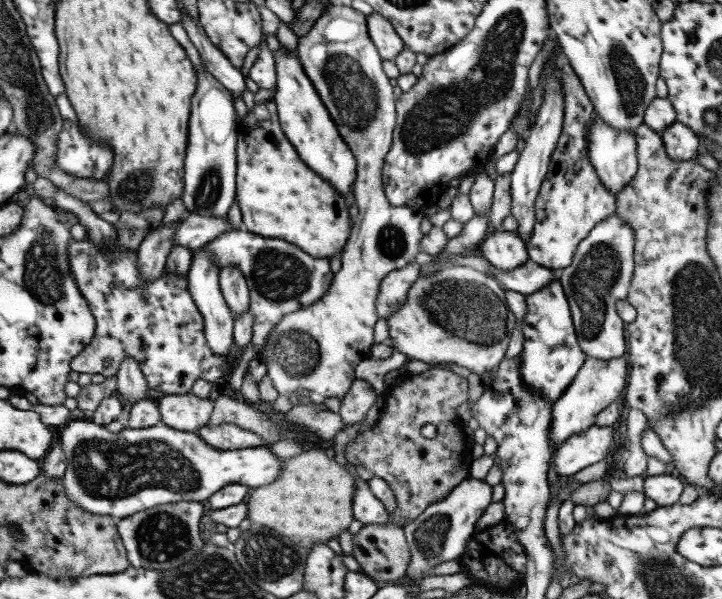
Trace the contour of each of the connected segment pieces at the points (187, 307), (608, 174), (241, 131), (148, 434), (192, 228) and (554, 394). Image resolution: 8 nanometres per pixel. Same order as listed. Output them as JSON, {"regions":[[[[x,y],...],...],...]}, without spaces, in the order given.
{"regions":[[[[87,235],[82,241],[72,240],[68,243],[68,263],[70,272],[95,318],[92,342],[70,361],[72,371],[82,374],[103,374],[109,377],[115,375],[122,360],[132,357],[138,361],[149,388],[164,395],[178,395],[191,393],[192,384],[198,378],[204,378],[212,384],[238,366],[239,354],[236,350],[227,356],[222,356],[214,354],[207,345],[202,313],[189,293],[187,274],[163,272],[154,280],[143,280],[139,278],[138,250],[124,251],[117,240],[117,244],[112,246],[110,255],[98,249]]],[[[600,116],[594,120],[594,124],[588,130],[588,159],[596,169],[600,182],[614,196],[620,194],[628,186],[628,182],[632,181],[638,171],[636,140],[634,138],[635,136],[632,136],[630,132],[618,134],[614,128],[606,126],[606,122]]],[[[259,90],[254,93],[254,107],[247,112],[243,119],[237,120],[235,200],[238,201],[242,212],[242,228],[266,238],[291,242],[312,258],[330,259],[342,254],[351,229],[346,198],[298,157],[298,152],[281,130],[274,90],[271,92]]],[[[74,420],[66,424],[60,442],[67,462],[63,476],[67,497],[86,512],[98,516],[106,515],[116,520],[166,503],[206,503],[215,492],[232,483],[248,485],[250,488],[266,486],[278,478],[283,467],[283,460],[276,457],[268,445],[238,450],[216,450],[206,444],[196,432],[176,430],[162,422],[144,429],[131,429],[126,426],[117,430],[115,427],[100,426],[91,420]]],[[[191,213],[177,224],[173,234],[173,246],[198,250],[217,236],[231,231],[231,226],[227,216],[202,216]]],[[[559,277],[546,288],[526,295],[525,300],[527,312],[522,322],[524,342],[520,354],[521,379],[525,386],[529,386],[530,391],[538,391],[540,395],[546,396],[546,401],[556,403],[588,356],[578,344],[570,305]]]]}

